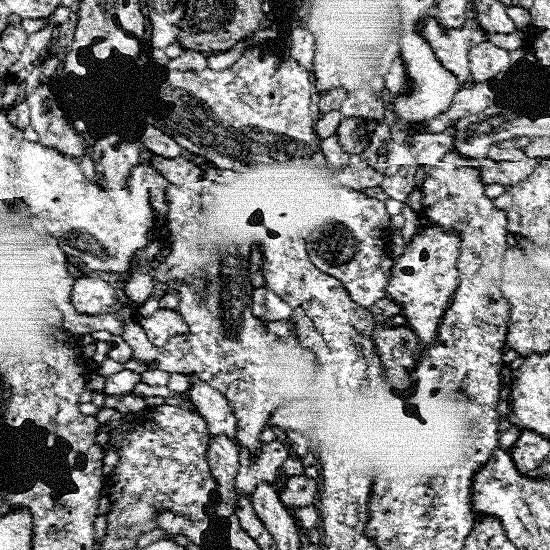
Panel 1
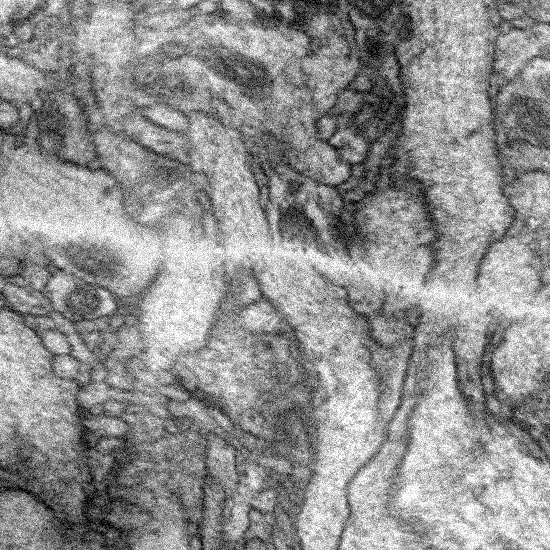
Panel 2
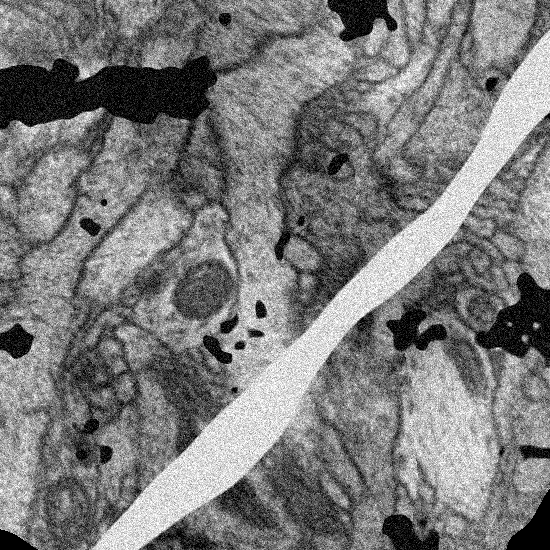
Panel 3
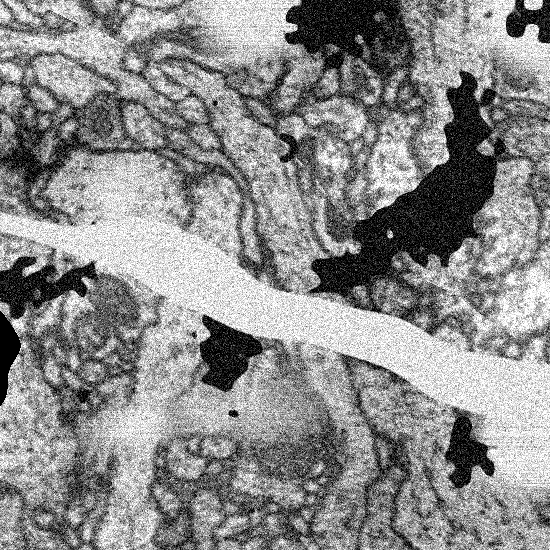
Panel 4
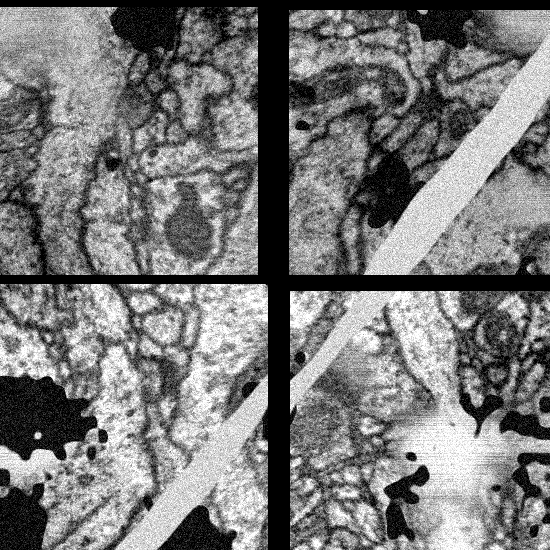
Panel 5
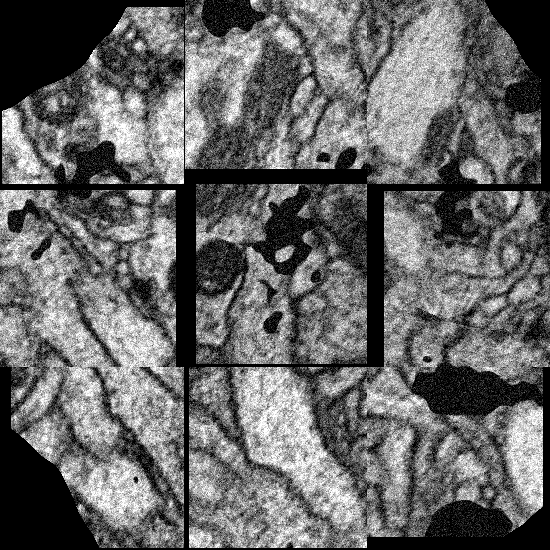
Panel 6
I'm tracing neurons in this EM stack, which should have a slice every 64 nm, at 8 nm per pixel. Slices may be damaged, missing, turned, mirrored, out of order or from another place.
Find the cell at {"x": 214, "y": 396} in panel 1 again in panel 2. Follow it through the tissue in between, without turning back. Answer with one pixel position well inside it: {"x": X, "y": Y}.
{"x": 222, "y": 462}

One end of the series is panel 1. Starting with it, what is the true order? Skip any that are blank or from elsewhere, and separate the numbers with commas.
1, 6, 3, 2, 5, 4

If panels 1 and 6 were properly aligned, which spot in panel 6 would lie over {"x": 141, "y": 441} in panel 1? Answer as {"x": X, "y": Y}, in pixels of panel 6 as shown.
{"x": 514, "y": 342}

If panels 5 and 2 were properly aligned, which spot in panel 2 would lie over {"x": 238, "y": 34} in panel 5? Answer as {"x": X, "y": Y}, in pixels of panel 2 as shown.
{"x": 281, "y": 17}

